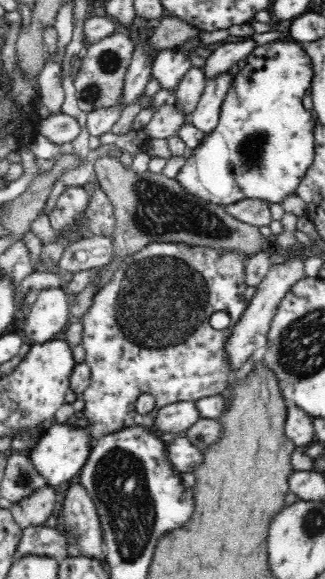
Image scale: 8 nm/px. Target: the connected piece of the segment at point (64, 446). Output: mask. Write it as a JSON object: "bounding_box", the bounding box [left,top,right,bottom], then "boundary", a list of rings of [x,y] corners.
{"bounding_box":[25,423,90,487],"boundary":[[[50,423],[47,424],[45,431],[34,446],[25,453],[30,459],[30,465],[34,466],[34,469],[46,481],[46,486],[55,487],[61,482],[74,478],[80,472],[90,451],[90,435],[87,430],[80,430],[80,428],[74,428],[65,423]]]}

